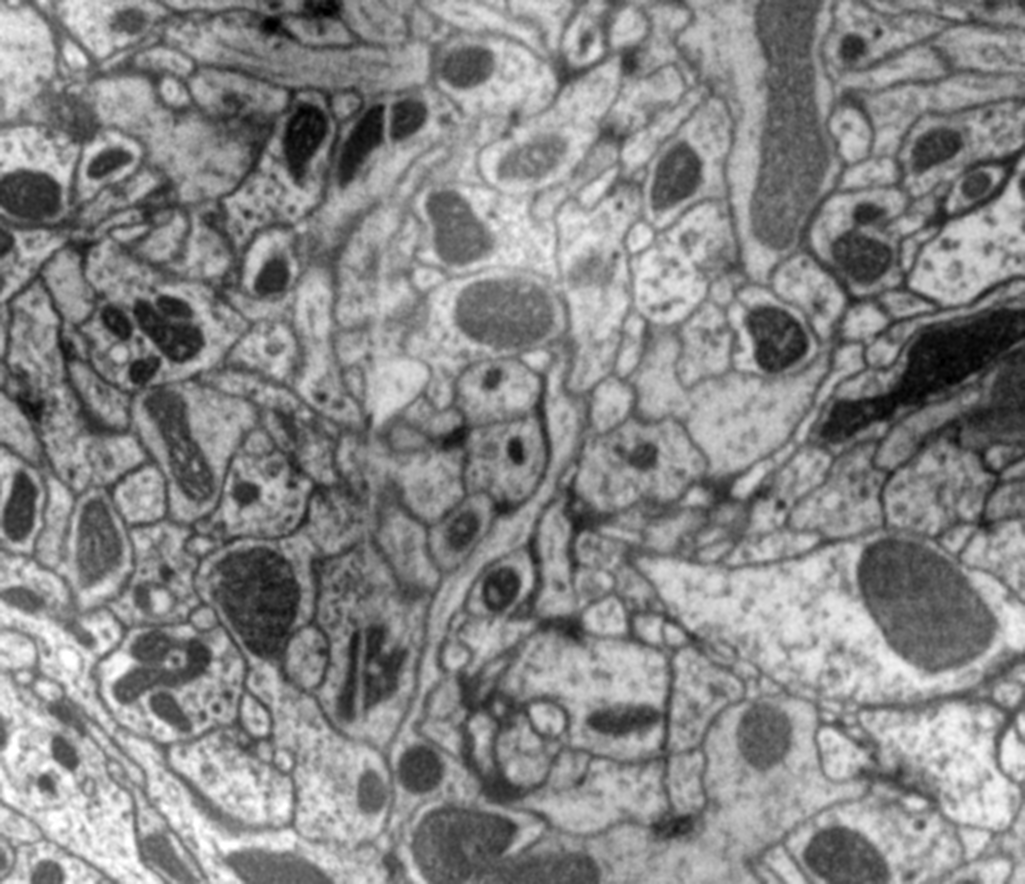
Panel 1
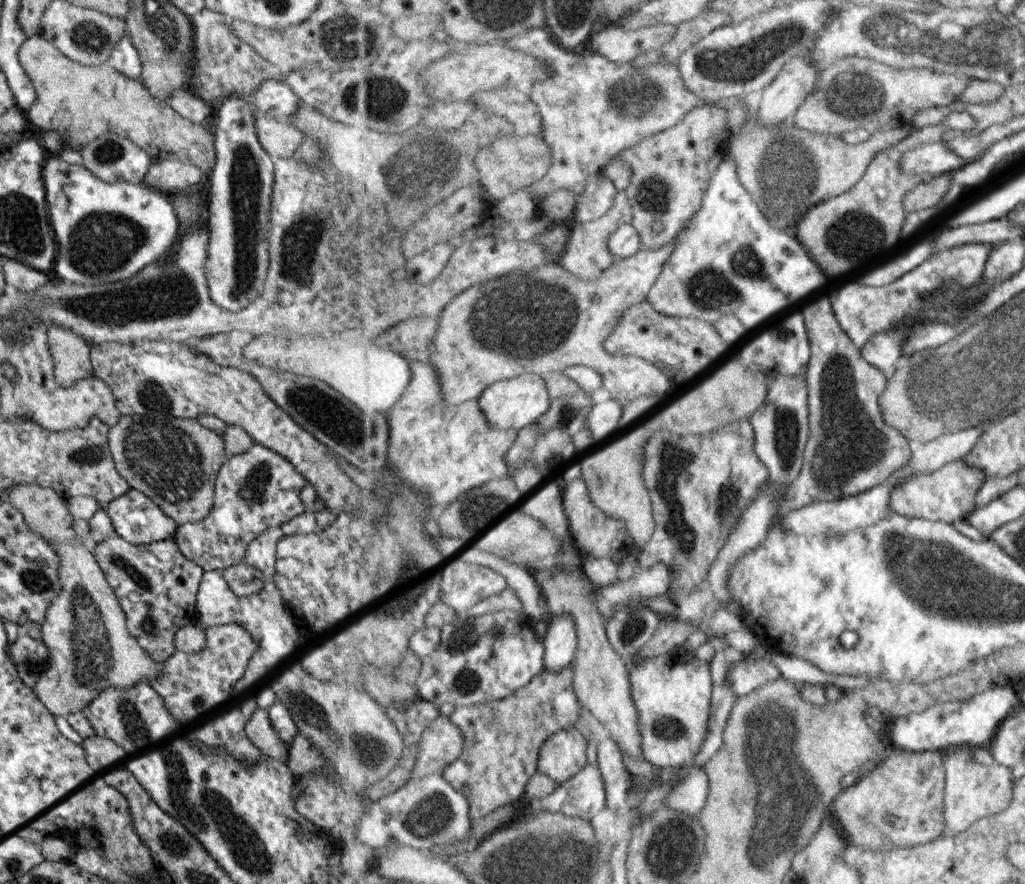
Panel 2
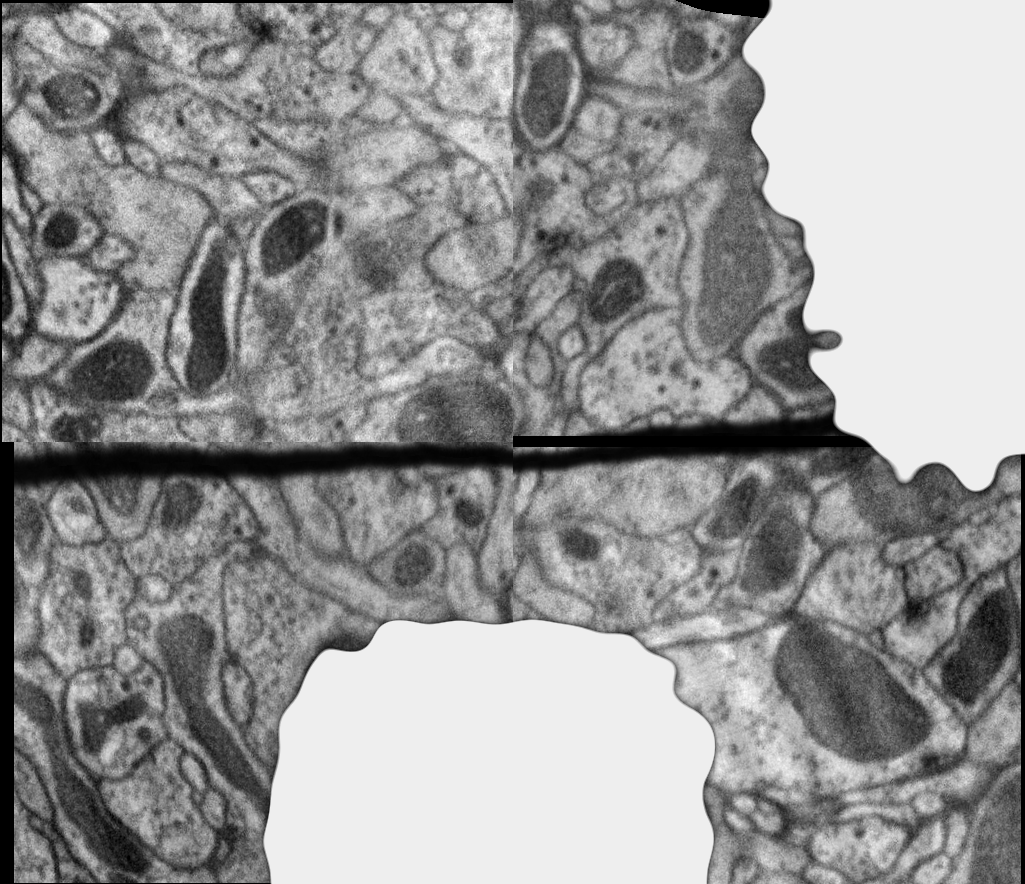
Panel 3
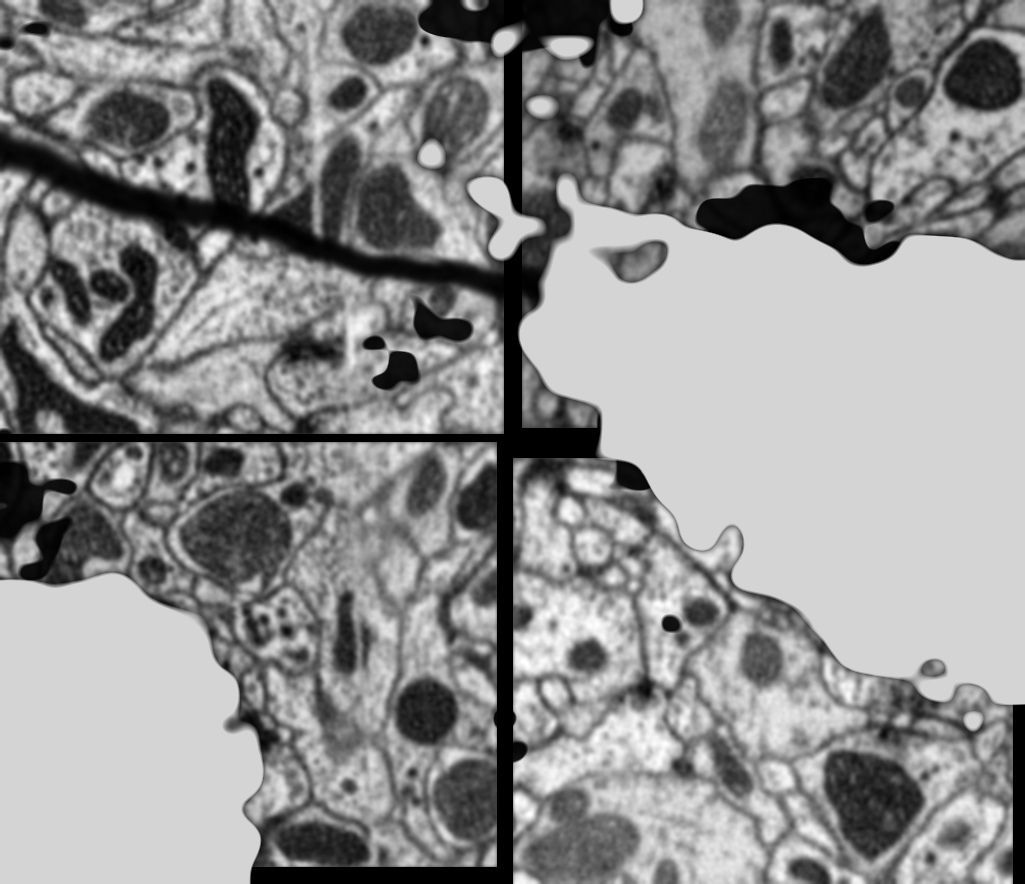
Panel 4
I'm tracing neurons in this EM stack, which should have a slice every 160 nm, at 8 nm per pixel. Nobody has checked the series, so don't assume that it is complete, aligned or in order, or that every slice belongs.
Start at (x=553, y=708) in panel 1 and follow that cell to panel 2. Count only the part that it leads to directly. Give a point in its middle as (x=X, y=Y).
(x=561, y=641)

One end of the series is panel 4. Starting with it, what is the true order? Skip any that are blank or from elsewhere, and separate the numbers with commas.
4, 1, 3, 2

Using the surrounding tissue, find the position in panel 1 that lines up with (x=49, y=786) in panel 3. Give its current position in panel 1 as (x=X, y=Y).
(x=125, y=738)

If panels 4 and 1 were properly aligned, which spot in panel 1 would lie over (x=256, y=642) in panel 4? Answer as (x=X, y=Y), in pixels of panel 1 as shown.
(x=258, y=678)

